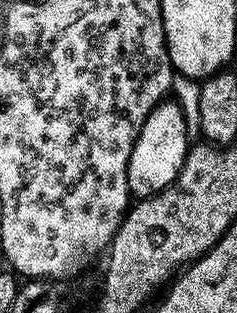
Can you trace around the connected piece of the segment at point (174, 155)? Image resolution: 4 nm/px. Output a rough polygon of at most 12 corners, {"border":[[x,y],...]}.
{"border":[[175,99],[144,119],[128,191],[145,200],[178,178],[190,133]]}

